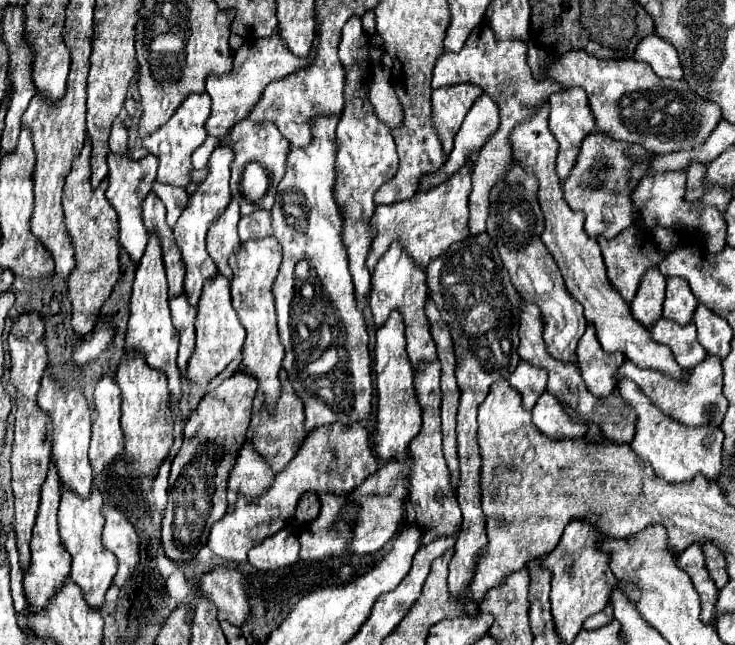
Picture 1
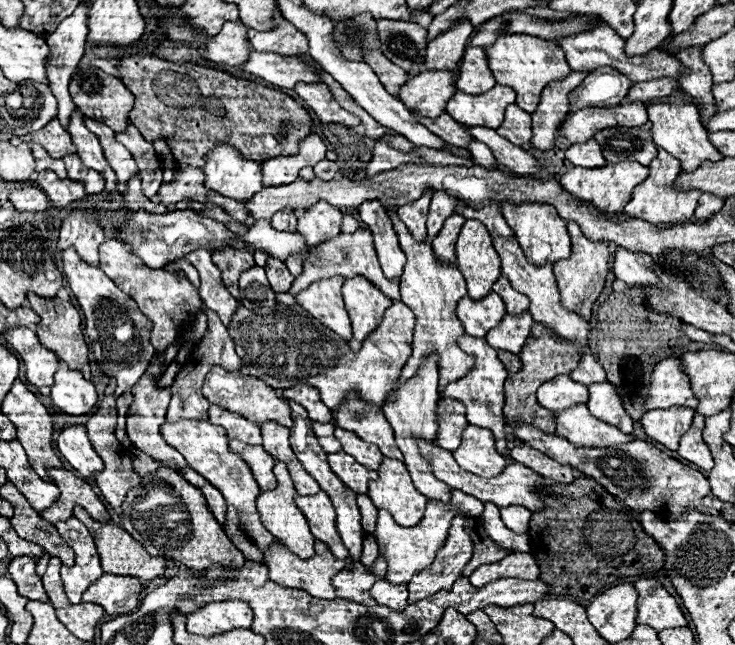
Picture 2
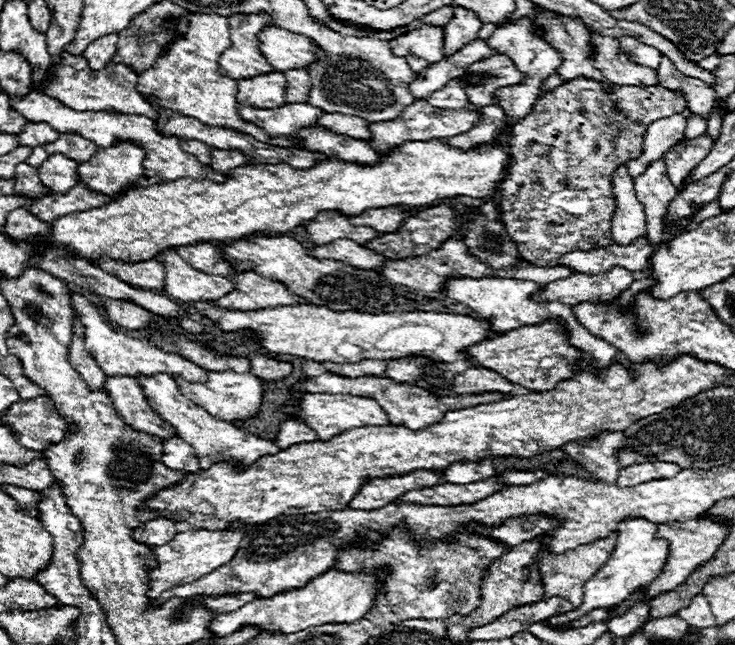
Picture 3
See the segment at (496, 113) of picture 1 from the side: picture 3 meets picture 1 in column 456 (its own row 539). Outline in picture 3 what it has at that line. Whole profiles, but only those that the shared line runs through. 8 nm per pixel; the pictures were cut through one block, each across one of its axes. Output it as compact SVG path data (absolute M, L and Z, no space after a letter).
M156 518L154 522L146 522L146 526L138 526L132 538L136 542L144 542L150 546L160 546L170 542L176 536L176 524L168 518Z

